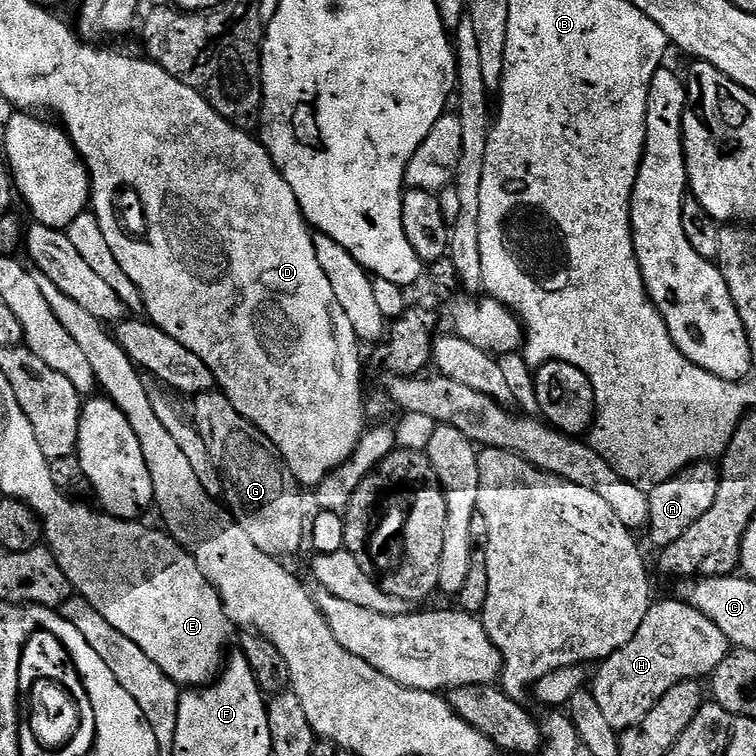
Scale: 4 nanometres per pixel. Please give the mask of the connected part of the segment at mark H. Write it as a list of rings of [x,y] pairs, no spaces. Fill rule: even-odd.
[[[678,598],[664,600],[661,604],[659,601],[653,603],[648,609],[646,618],[642,618],[638,634],[634,634],[634,638],[630,638],[630,642],[626,642],[622,650],[610,654],[597,667],[600,669],[596,672],[596,681],[591,681],[590,691],[597,700],[603,717],[617,733],[621,733],[627,728],[638,726],[638,722],[642,722],[642,718],[646,718],[646,714],[654,710],[654,706],[664,697],[666,690],[678,686],[684,680],[699,681],[700,676],[711,677],[717,666],[726,659],[729,651],[730,645],[726,634],[722,634],[722,630],[718,630],[718,626],[714,626],[714,622],[710,622],[696,608],[689,607],[686,602]]]

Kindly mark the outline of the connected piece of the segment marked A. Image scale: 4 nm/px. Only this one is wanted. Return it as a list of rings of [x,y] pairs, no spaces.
[[[715,463],[689,464],[683,472],[677,473],[676,476],[670,477],[668,481],[662,482],[648,492],[646,532],[647,535],[652,535],[657,549],[663,550],[666,546],[678,542],[678,538],[682,538],[682,534],[686,534],[686,530],[690,530],[690,526],[694,526],[694,522],[698,522],[698,518],[702,518],[702,514],[710,510],[710,506],[714,506],[714,498],[718,498],[721,479]]]

